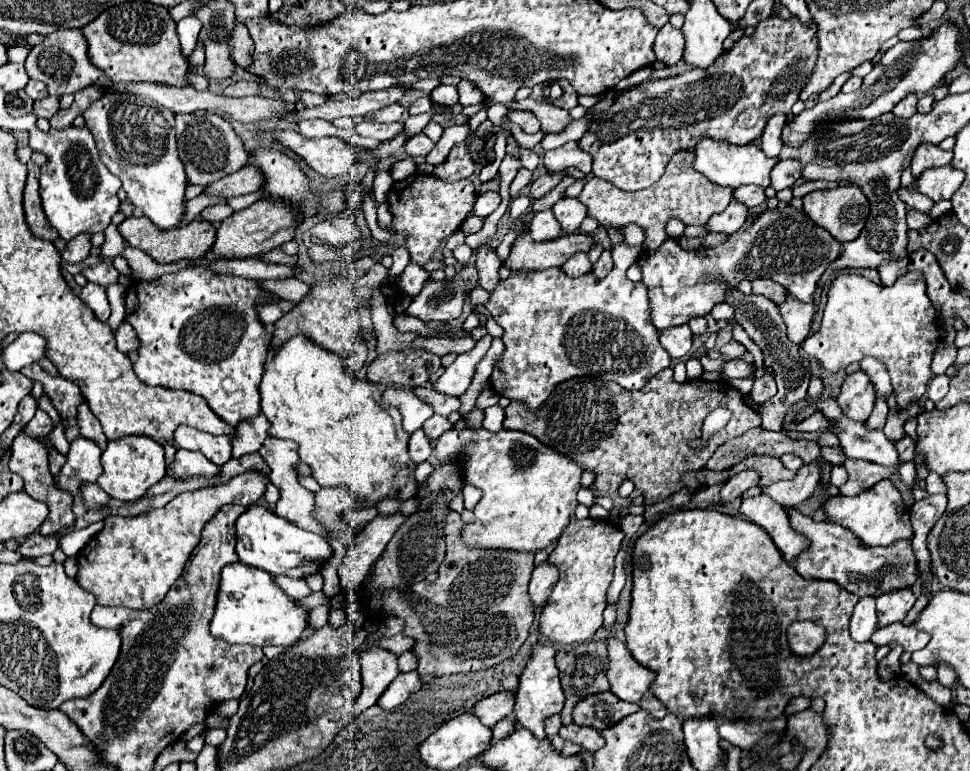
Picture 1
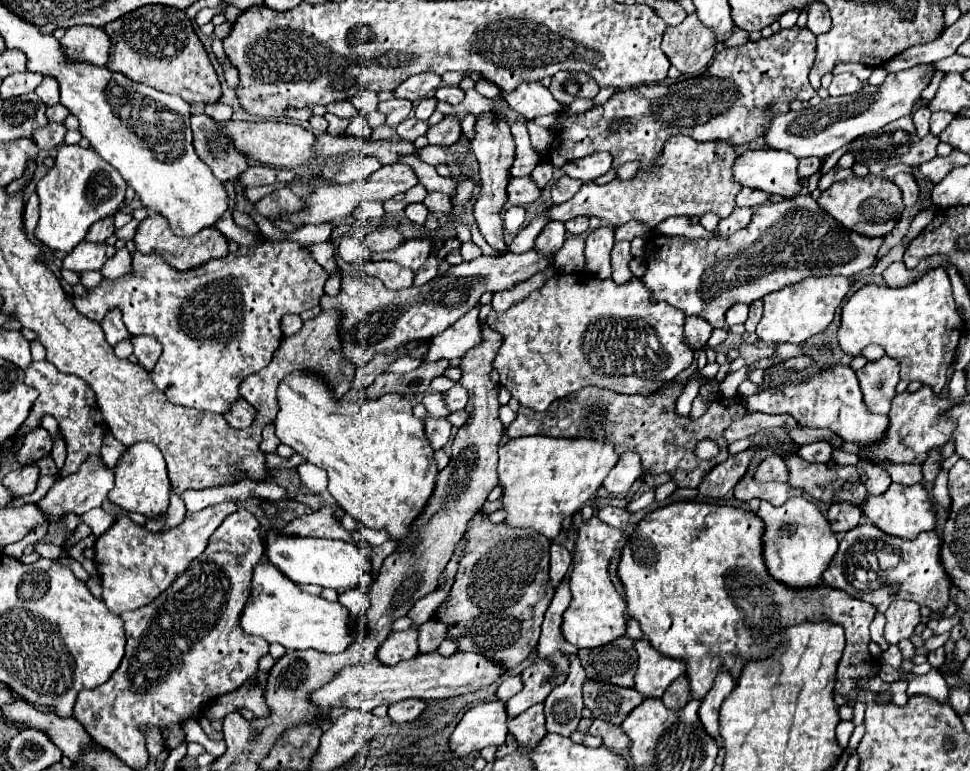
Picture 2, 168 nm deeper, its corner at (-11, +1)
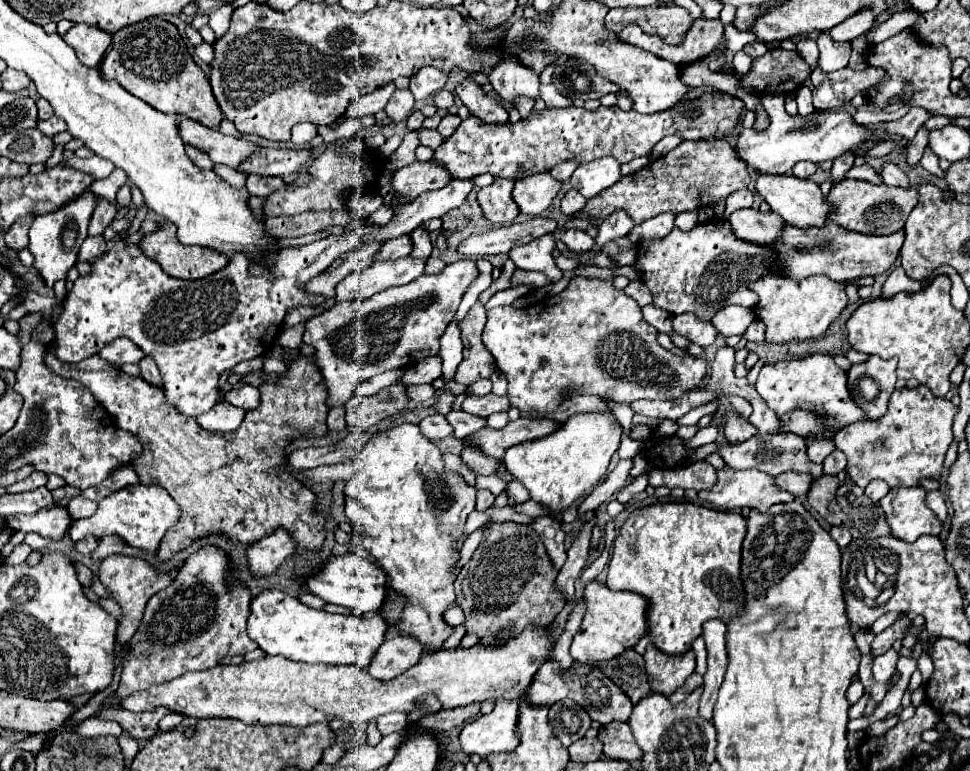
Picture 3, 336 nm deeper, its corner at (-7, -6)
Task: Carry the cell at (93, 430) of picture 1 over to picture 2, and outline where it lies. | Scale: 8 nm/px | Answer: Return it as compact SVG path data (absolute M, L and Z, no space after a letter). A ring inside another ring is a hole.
M110 433L104 435L104 443L102 443L102 461L108 469L114 469L120 461L120 457L124 455L126 447L122 443L118 443Z

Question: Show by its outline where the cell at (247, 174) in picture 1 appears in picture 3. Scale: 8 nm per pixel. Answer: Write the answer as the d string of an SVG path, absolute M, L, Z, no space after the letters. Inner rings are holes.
M250 174L246 180L246 188L248 188L250 196L270 196L272 192L280 190L282 186L284 186L284 180L276 178L276 176Z

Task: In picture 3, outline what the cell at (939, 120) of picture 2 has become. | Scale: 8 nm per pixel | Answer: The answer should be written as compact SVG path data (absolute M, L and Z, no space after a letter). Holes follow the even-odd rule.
M926 146L926 150L924 150L924 158L920 160L920 166L922 166L924 170L936 174L938 178L944 176L944 172L942 172L940 166L938 166L938 158L936 158L936 154L932 154L932 148L930 148L930 146Z

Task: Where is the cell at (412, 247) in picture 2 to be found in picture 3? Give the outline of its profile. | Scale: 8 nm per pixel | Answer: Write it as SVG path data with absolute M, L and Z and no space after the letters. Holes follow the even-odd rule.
M416 228L416 230L410 234L410 238L412 238L412 252L410 252L410 258L428 260L430 254L432 254L432 240L430 240L428 230Z

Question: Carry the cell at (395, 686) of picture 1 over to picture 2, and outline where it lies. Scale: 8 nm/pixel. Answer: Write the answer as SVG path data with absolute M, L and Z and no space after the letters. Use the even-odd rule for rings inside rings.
M408 699L408 701L400 701L400 703L392 703L392 707L388 707L388 717L392 723L408 723L414 721L416 717L420 717L420 713L426 709L426 703L420 699Z

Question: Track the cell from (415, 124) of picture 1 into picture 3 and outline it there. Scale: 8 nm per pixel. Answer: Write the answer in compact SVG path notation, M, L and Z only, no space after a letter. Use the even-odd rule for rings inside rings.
M412 162L392 174L392 192L394 196L406 196L416 198L422 192L438 190L446 186L450 180L450 174L444 166L432 164L432 162Z

